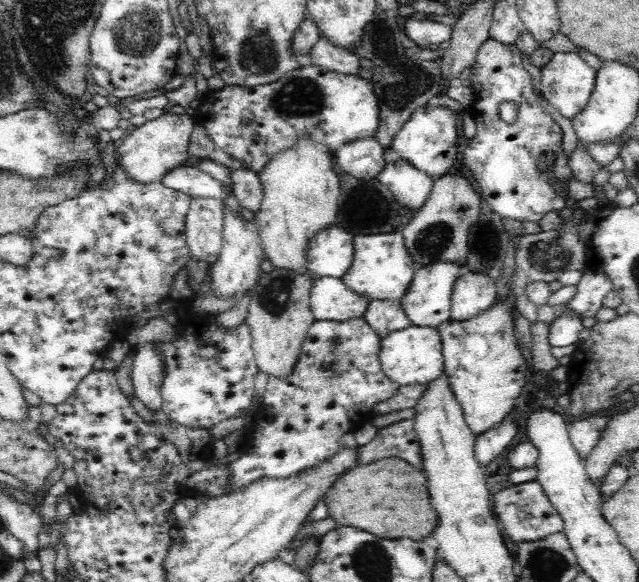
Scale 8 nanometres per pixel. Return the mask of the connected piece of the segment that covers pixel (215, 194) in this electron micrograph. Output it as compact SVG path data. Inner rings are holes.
M176 166L168 170L161 179L167 188L184 192L190 197L215 198L222 201L229 192L221 181L211 177L195 166Z

